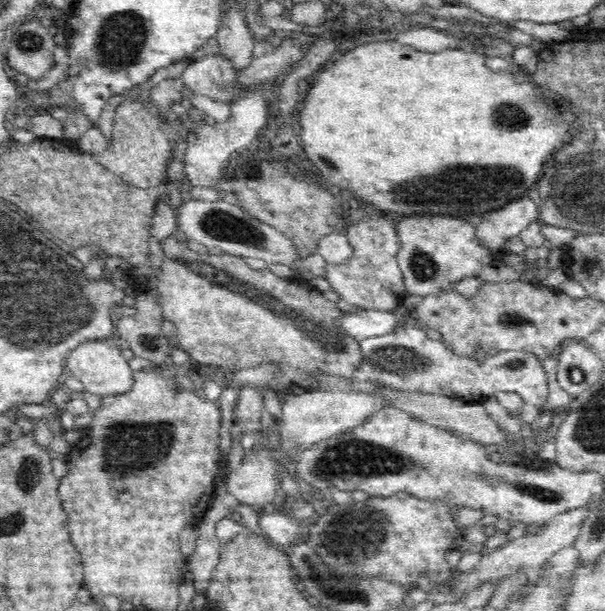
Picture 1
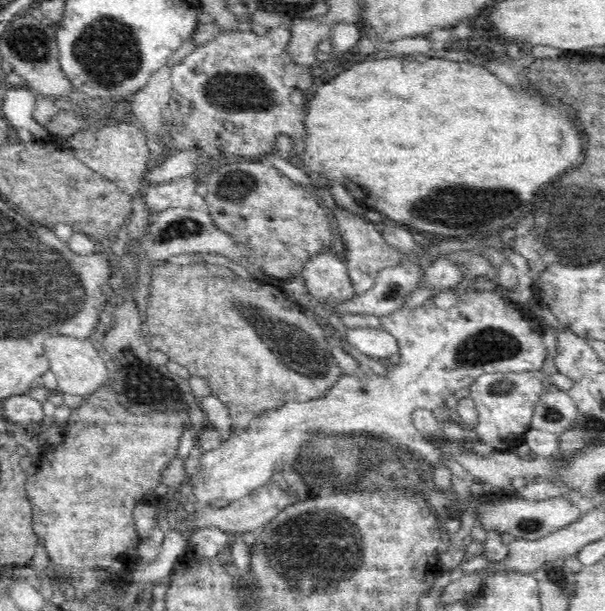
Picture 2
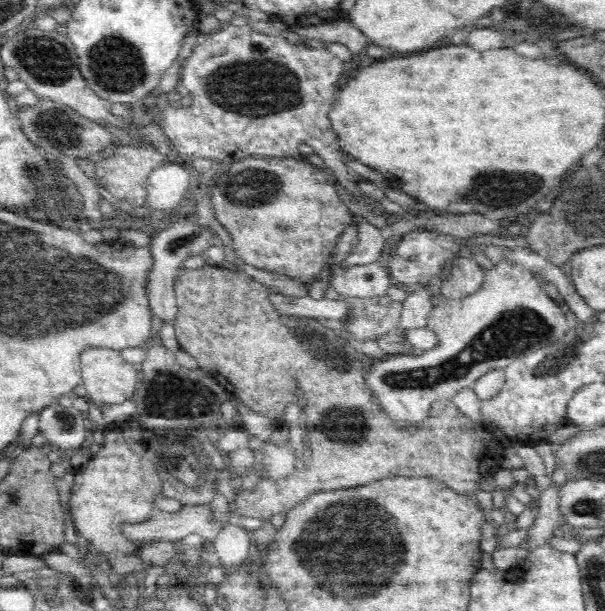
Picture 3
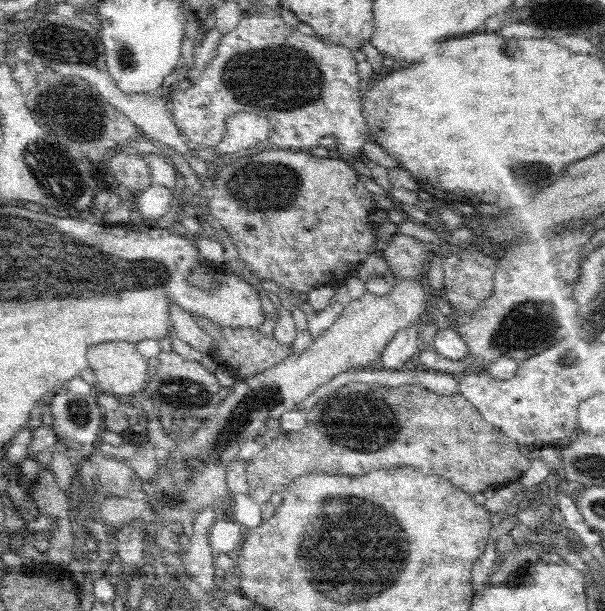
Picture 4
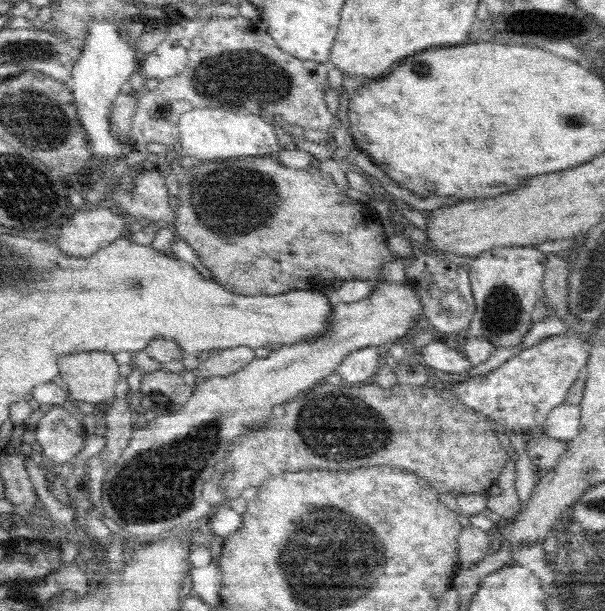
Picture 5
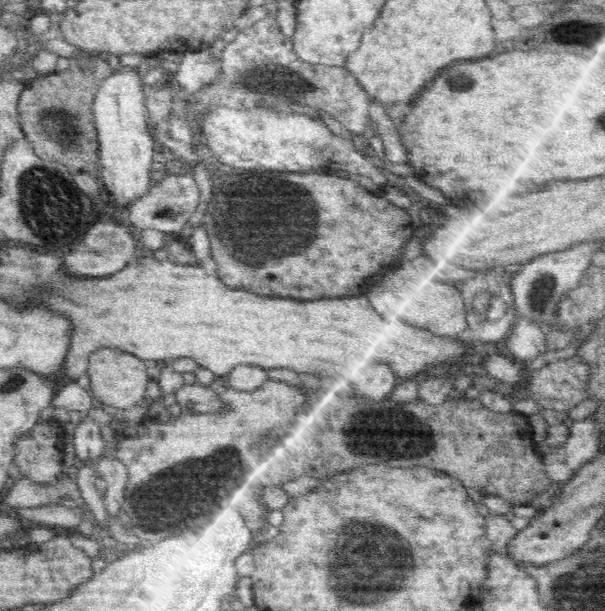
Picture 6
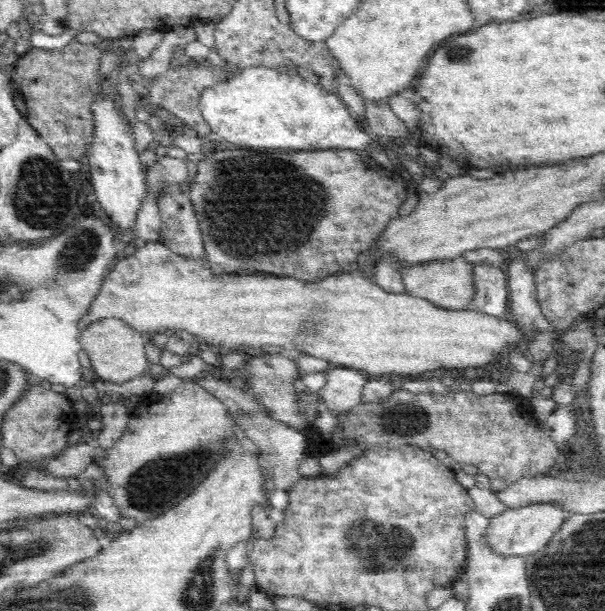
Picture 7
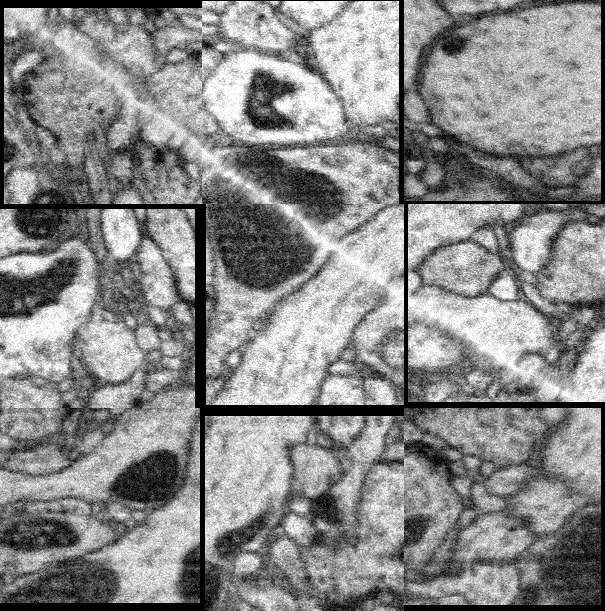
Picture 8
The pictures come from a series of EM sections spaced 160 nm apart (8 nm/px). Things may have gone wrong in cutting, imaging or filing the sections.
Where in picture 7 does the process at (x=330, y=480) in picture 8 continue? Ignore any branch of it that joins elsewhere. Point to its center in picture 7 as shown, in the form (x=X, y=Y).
(x=284, y=448)

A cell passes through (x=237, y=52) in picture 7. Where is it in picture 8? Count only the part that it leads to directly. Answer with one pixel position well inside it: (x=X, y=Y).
(x=250, y=20)

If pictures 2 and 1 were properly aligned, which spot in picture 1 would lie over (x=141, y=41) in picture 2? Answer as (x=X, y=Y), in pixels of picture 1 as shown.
(x=145, y=38)

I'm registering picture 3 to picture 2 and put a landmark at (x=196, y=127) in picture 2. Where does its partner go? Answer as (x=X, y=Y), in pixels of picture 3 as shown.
(x=211, y=132)

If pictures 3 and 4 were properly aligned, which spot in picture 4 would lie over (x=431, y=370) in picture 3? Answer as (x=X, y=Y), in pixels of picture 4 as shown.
(x=437, y=374)

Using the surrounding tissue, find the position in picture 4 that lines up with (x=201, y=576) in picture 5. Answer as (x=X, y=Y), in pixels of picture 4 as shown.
(x=228, y=565)

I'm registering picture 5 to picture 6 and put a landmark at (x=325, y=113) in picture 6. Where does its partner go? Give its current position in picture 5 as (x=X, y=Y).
(x=296, y=100)

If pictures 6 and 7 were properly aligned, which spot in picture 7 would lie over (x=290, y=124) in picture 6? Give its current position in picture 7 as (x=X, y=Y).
(x=282, y=104)

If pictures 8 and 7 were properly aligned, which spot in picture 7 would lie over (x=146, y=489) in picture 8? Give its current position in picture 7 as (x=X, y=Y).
(x=143, y=494)

